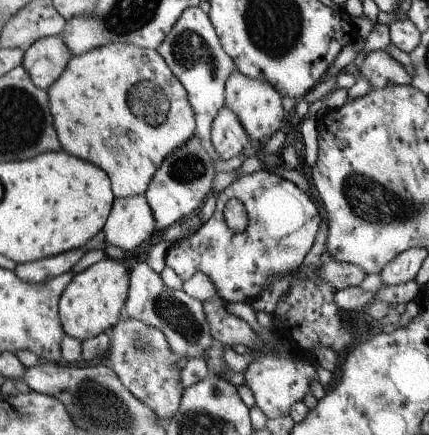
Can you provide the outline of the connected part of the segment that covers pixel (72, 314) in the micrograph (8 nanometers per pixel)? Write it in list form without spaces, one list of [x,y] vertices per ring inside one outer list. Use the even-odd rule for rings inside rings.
[[[105,256],[82,272],[75,274],[59,296],[57,311],[63,332],[80,342],[108,332],[122,316],[121,309],[127,297],[129,271],[120,260]]]

